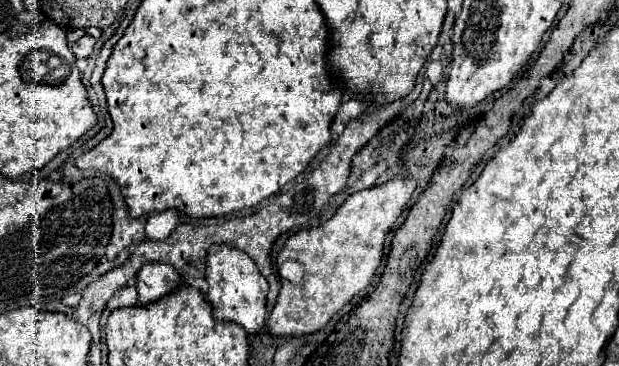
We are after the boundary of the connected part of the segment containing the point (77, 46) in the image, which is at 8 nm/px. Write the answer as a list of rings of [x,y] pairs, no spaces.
[[[81,36],[77,42],[71,44],[71,52],[73,52],[77,58],[89,58],[91,52],[93,52],[93,46],[95,46],[95,38],[91,38],[91,36]]]

